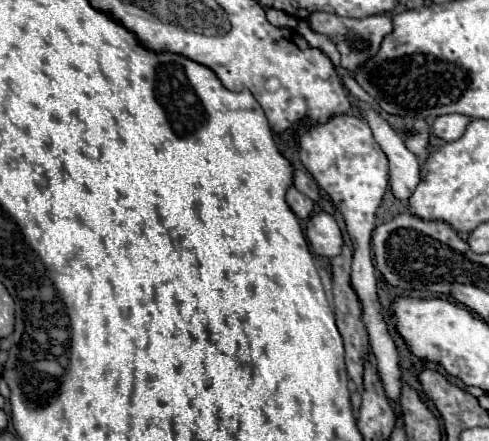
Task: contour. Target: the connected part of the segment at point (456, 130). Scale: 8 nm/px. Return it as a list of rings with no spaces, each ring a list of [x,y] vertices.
[[[446,114],[446,116],[438,116],[432,124],[432,132],[450,142],[450,140],[458,140],[458,136],[462,136],[462,132],[466,132],[466,124],[470,124],[468,116],[462,114]]]

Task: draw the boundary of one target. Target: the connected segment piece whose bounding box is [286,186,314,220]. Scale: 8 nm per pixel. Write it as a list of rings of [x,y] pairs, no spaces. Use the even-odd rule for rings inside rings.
[[[294,186],[288,190],[288,194],[286,194],[286,202],[288,202],[288,206],[292,208],[292,212],[300,218],[300,220],[304,220],[304,218],[308,218],[310,214],[312,214],[312,208],[314,208],[314,202],[308,198],[308,196],[302,196],[302,192],[298,192]]]

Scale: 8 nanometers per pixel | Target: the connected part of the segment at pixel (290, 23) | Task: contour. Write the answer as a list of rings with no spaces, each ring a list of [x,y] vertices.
[[[266,8],[270,12],[270,20],[272,24],[276,26],[288,26],[288,28],[296,28],[296,18],[290,16],[290,14],[284,14],[284,12],[274,12],[272,8]]]

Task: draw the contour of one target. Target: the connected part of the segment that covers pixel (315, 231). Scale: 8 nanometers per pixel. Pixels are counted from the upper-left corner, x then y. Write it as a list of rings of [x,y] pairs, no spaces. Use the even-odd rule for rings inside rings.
[[[326,212],[314,214],[310,218],[306,236],[310,240],[312,250],[326,258],[338,256],[338,252],[342,250],[342,244],[344,244],[344,238],[342,238],[342,232],[340,232],[336,220]]]

